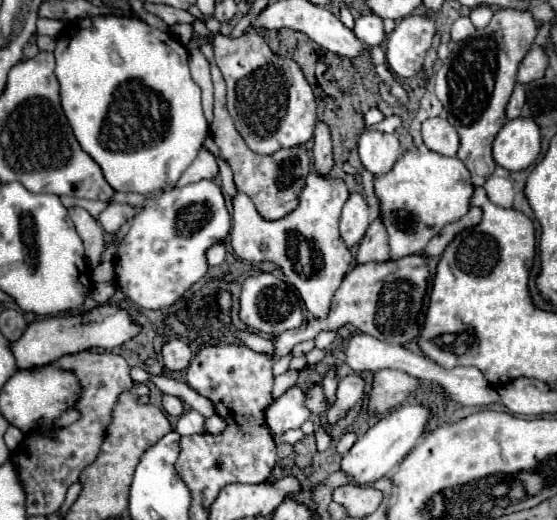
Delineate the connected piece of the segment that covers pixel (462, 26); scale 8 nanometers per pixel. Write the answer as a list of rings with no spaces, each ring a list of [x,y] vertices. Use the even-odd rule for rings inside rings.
[[[460,16],[454,24],[452,24],[452,30],[450,30],[450,36],[452,36],[452,40],[454,42],[458,42],[458,40],[464,40],[464,38],[468,38],[472,32],[474,32],[476,28],[468,22],[468,16]]]

